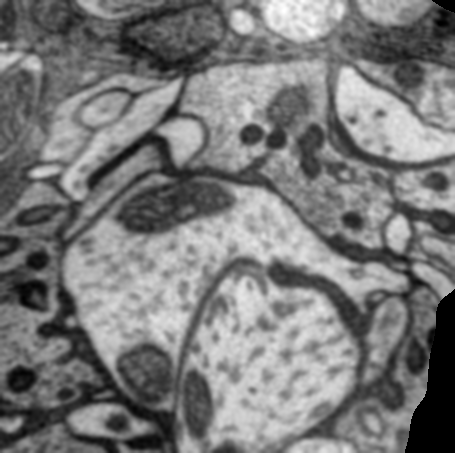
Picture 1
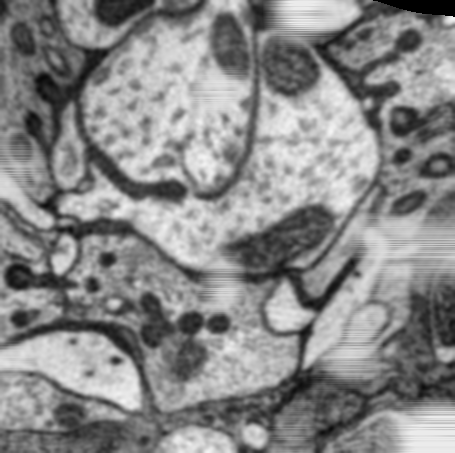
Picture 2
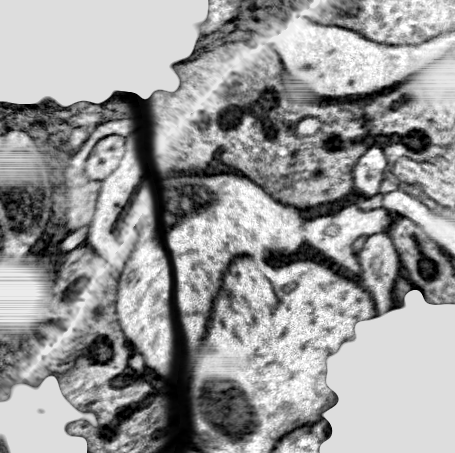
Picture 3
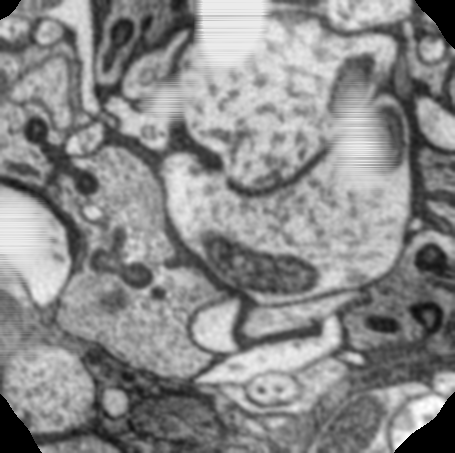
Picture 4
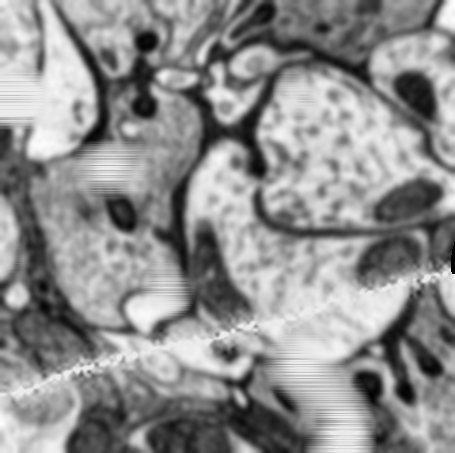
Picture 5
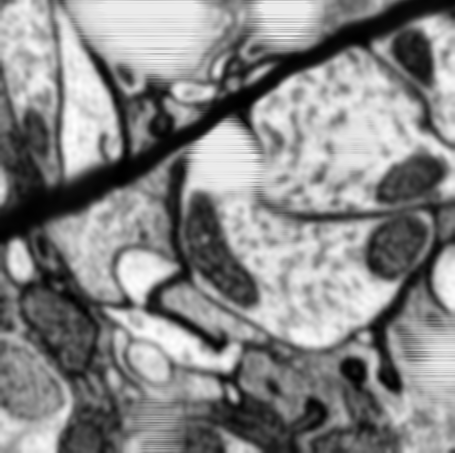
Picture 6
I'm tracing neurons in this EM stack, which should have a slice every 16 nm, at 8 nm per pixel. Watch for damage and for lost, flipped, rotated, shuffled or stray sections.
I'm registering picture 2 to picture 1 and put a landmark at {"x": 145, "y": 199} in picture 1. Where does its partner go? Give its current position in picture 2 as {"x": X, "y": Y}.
{"x": 313, "y": 241}

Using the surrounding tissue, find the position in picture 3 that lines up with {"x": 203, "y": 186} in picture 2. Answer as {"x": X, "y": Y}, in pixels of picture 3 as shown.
{"x": 249, "y": 264}

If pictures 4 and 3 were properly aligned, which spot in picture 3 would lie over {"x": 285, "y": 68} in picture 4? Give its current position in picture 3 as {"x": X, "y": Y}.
{"x": 298, "y": 372}

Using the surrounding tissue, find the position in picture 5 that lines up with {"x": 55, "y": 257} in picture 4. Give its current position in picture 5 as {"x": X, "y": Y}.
{"x": 69, "y": 132}

